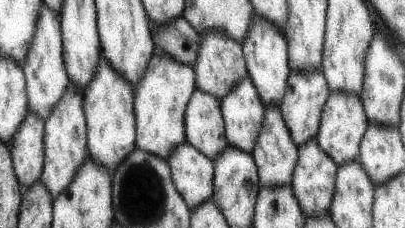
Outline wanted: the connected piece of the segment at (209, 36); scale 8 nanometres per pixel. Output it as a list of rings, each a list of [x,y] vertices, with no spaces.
[[[212,28],[210,31],[206,31],[200,36],[197,44],[198,52],[196,52],[193,66],[196,90],[214,96],[220,102],[240,78],[248,78],[243,52],[239,43],[229,38],[220,29]]]

